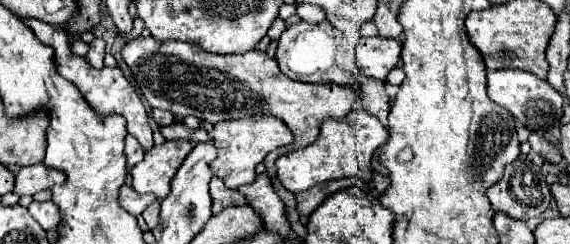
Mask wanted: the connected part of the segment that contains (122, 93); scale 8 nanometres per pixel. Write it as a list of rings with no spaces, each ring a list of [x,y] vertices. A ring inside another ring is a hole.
[[[34,18],[22,20],[22,22],[28,28],[32,28],[32,32],[38,36],[40,42],[44,42],[44,44],[48,44],[48,46],[54,48],[58,72],[80,88],[80,92],[84,94],[84,98],[90,102],[90,106],[96,112],[100,112],[100,114],[122,114],[126,118],[126,122],[128,122],[128,134],[136,136],[136,140],[146,150],[150,150],[154,146],[154,142],[152,142],[152,130],[150,130],[150,124],[148,124],[148,114],[144,110],[144,104],[140,102],[138,94],[134,92],[134,88],[130,86],[130,82],[124,78],[124,74],[122,74],[120,68],[108,68],[108,66],[104,66],[102,70],[96,70],[94,66],[88,66],[86,58],[72,54],[72,50],[70,50],[70,36],[68,36],[68,32],[64,28],[48,26],[46,22],[40,22],[40,20],[34,20]]]

